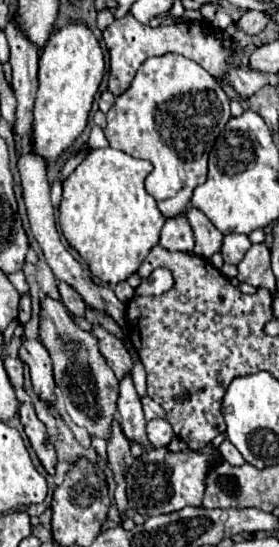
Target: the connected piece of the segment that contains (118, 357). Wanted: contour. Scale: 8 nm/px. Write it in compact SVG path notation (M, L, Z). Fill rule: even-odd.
M94 326L92 334L98 338L100 352L102 352L106 364L114 370L116 378L120 380L124 374L130 374L132 372L132 358L126 352L124 344L114 334L110 334L106 328L102 328L102 326Z

